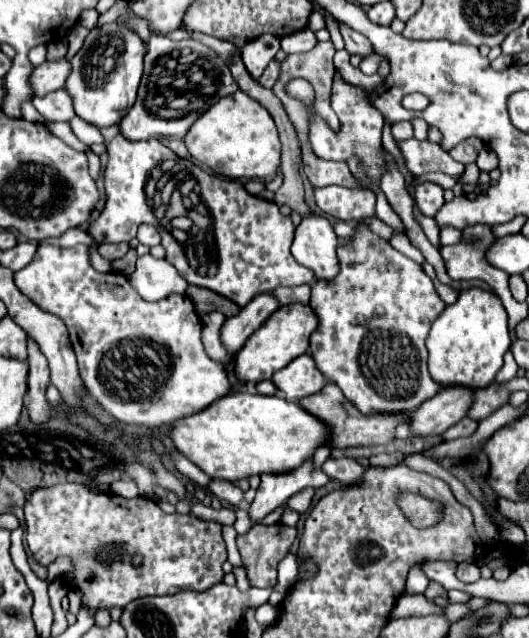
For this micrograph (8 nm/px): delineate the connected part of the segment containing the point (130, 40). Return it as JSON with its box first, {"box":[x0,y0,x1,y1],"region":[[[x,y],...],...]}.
{"box":[66,22,146,128],"region":[[[112,22],[90,30],[90,34],[84,40],[84,46],[70,60],[72,74],[68,76],[66,82],[66,90],[74,98],[76,116],[84,118],[86,122],[98,128],[118,124],[124,112],[128,112],[128,108],[136,100],[144,66],[144,54],[146,54],[144,40],[124,24]]]}

